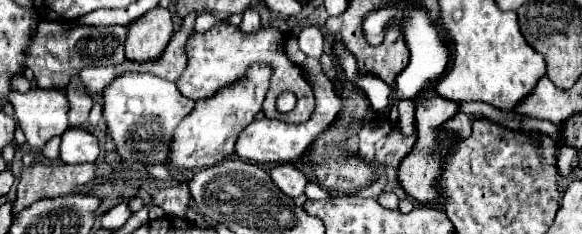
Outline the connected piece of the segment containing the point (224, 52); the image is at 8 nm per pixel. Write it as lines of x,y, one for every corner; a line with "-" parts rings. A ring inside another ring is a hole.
226,20
214,28
210,28
204,34
194,34
190,38
190,44
186,46
188,52
188,66
182,74
182,78
176,82
178,90
192,98
192,100
208,100
210,96
214,96
220,88
232,86
234,82
242,80
248,76
248,70
254,64
266,64
272,68
272,78
270,78
270,86
262,104
262,112
266,118
276,118
276,120
284,120
284,122
294,122
294,124
302,124
306,120
310,120
314,108
316,108
316,100
314,100
314,90
310,86
310,82
306,80
306,74
300,66
292,64
286,58
284,52
284,44
286,38
282,36
280,30
276,28
264,28
258,34
252,36
242,36
238,32
236,26
230,26
-
282,92
294,92
296,96
296,106
290,112
278,112
276,108
276,100

